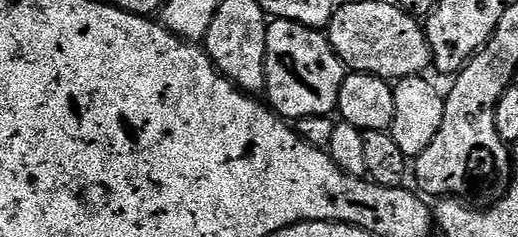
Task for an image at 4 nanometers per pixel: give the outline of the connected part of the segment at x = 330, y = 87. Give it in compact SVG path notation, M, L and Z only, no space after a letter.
M272 19L265 38L266 103L288 122L310 116L331 116L339 107L345 65L320 29Z

